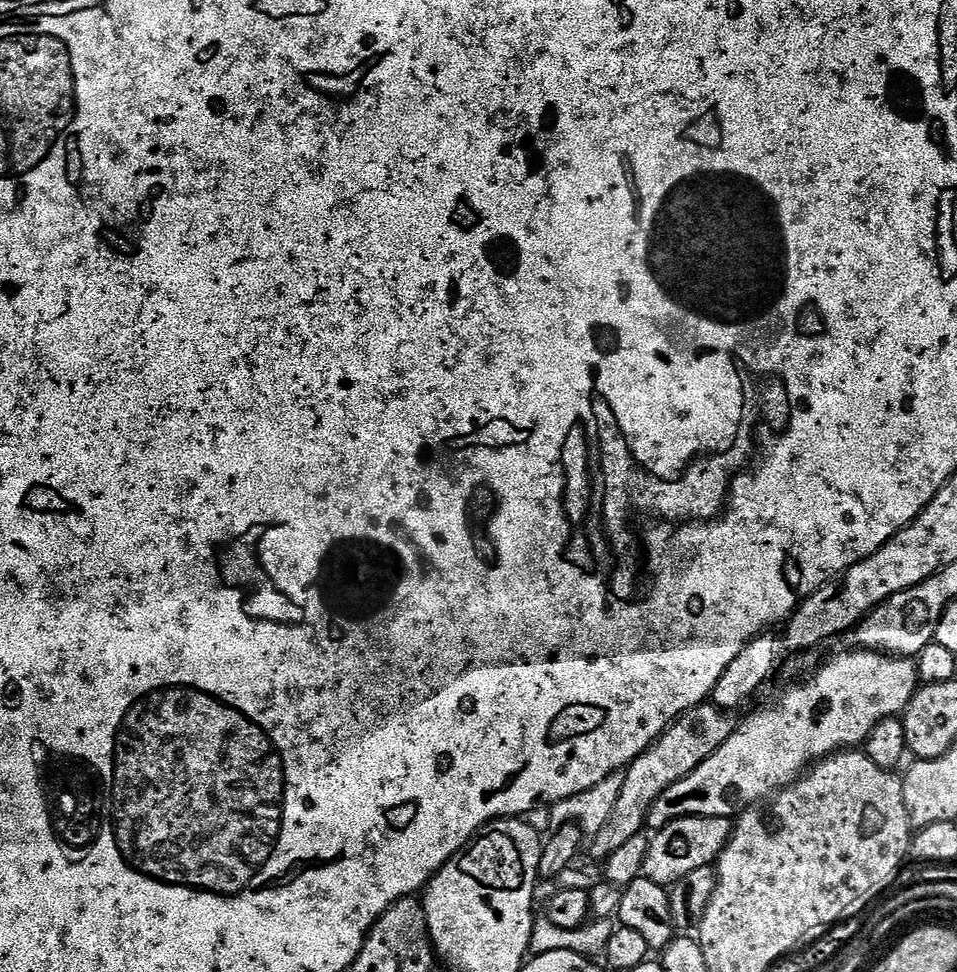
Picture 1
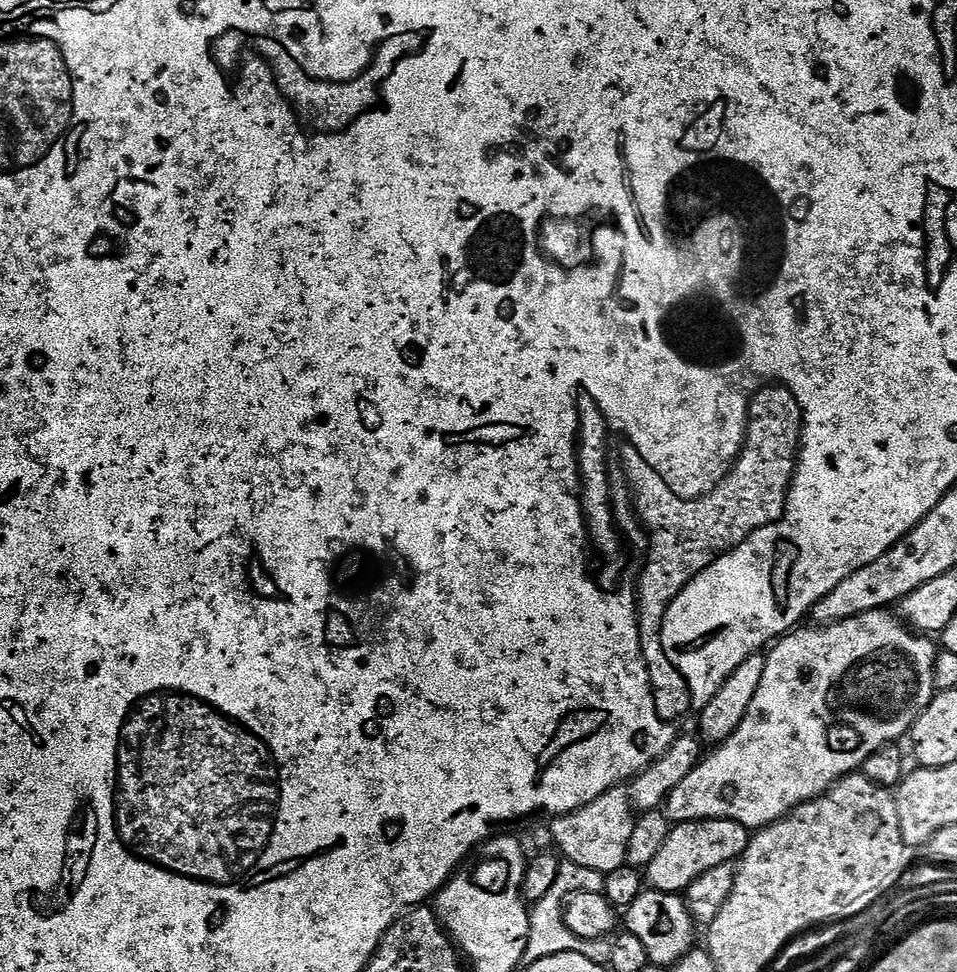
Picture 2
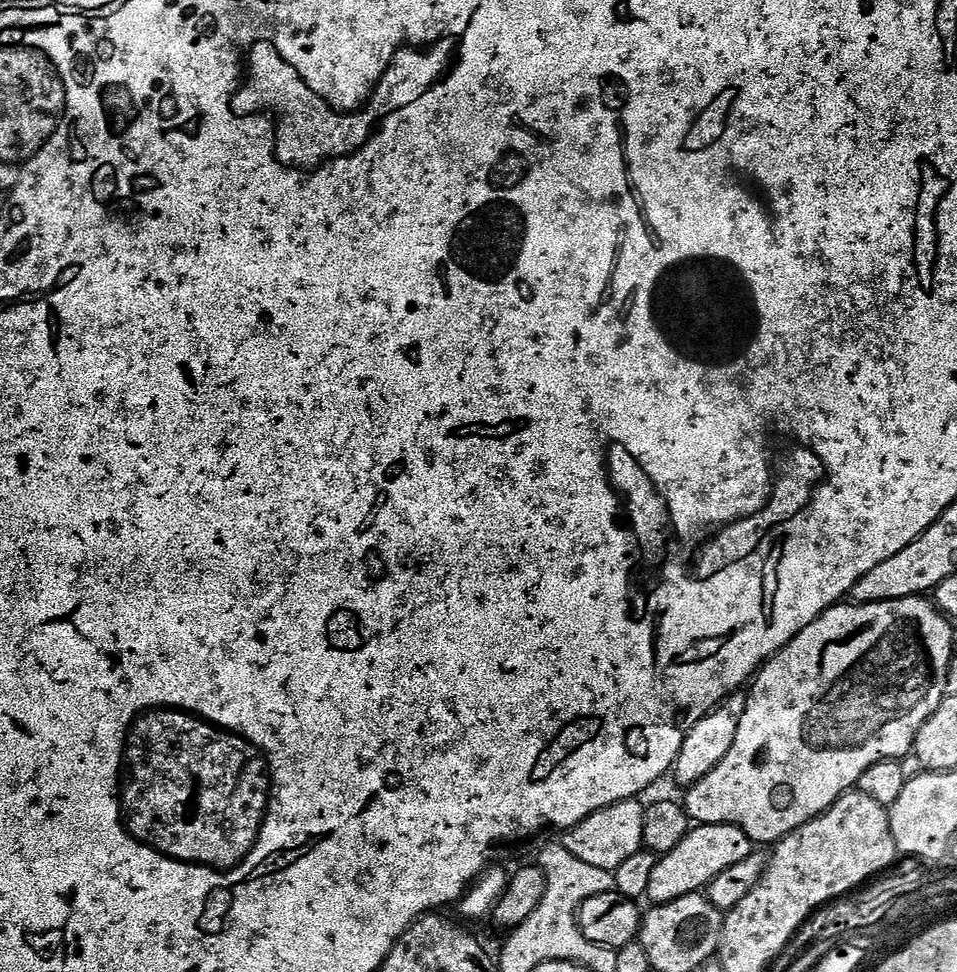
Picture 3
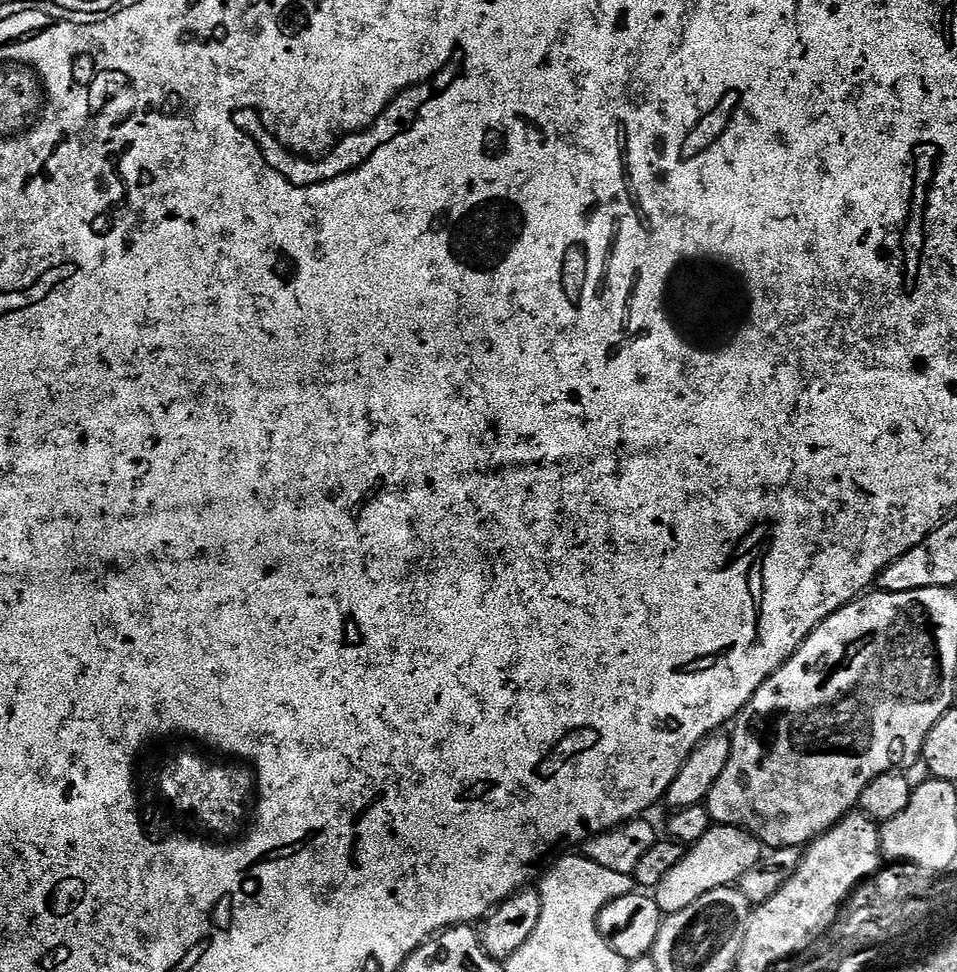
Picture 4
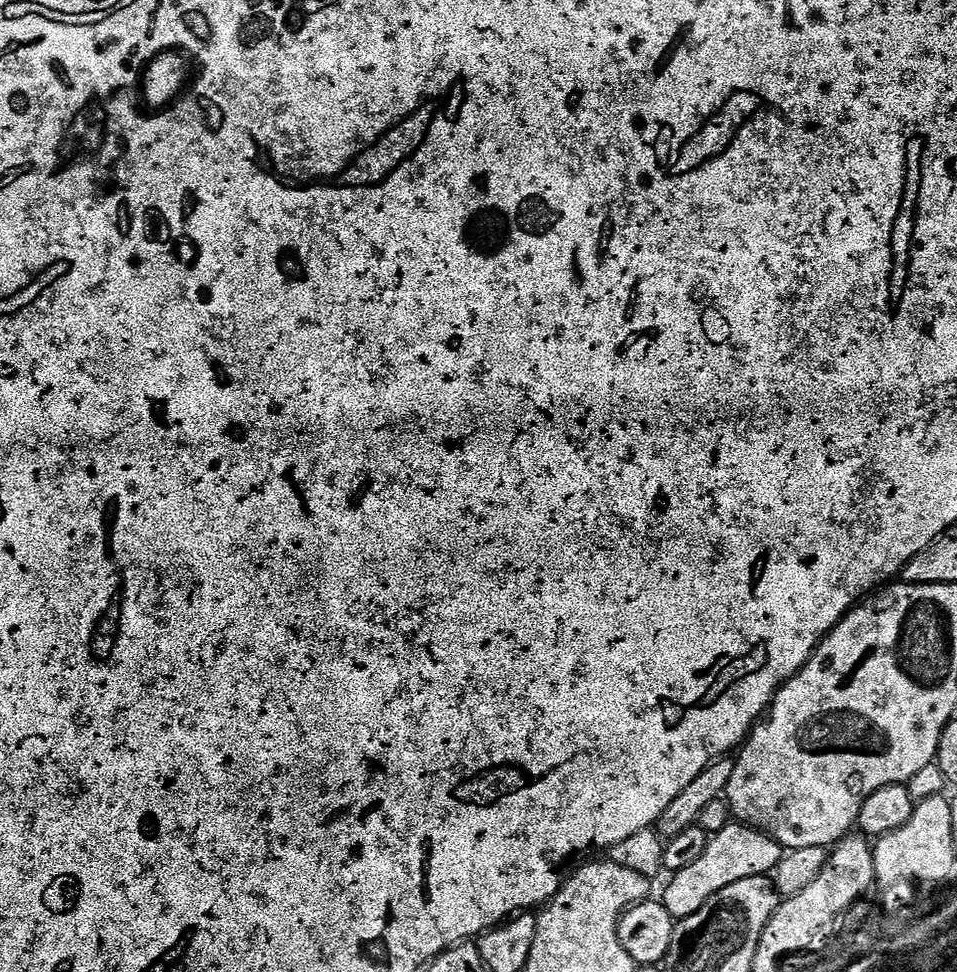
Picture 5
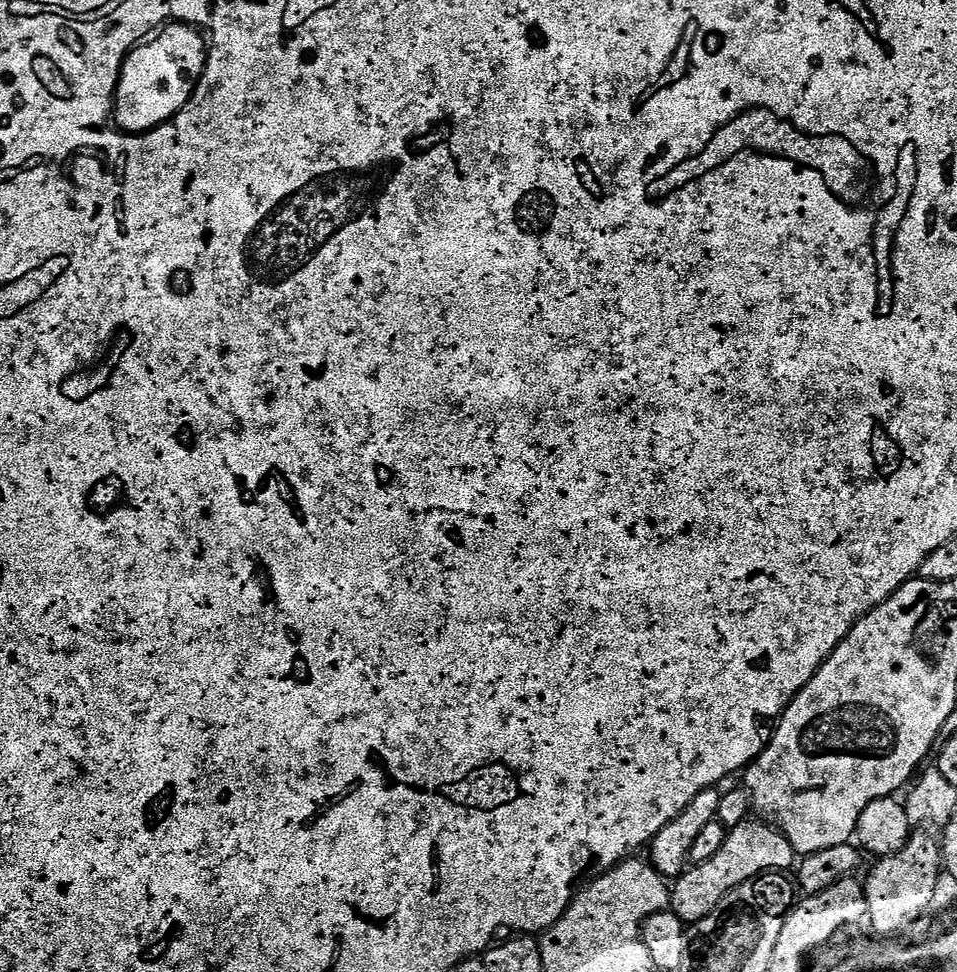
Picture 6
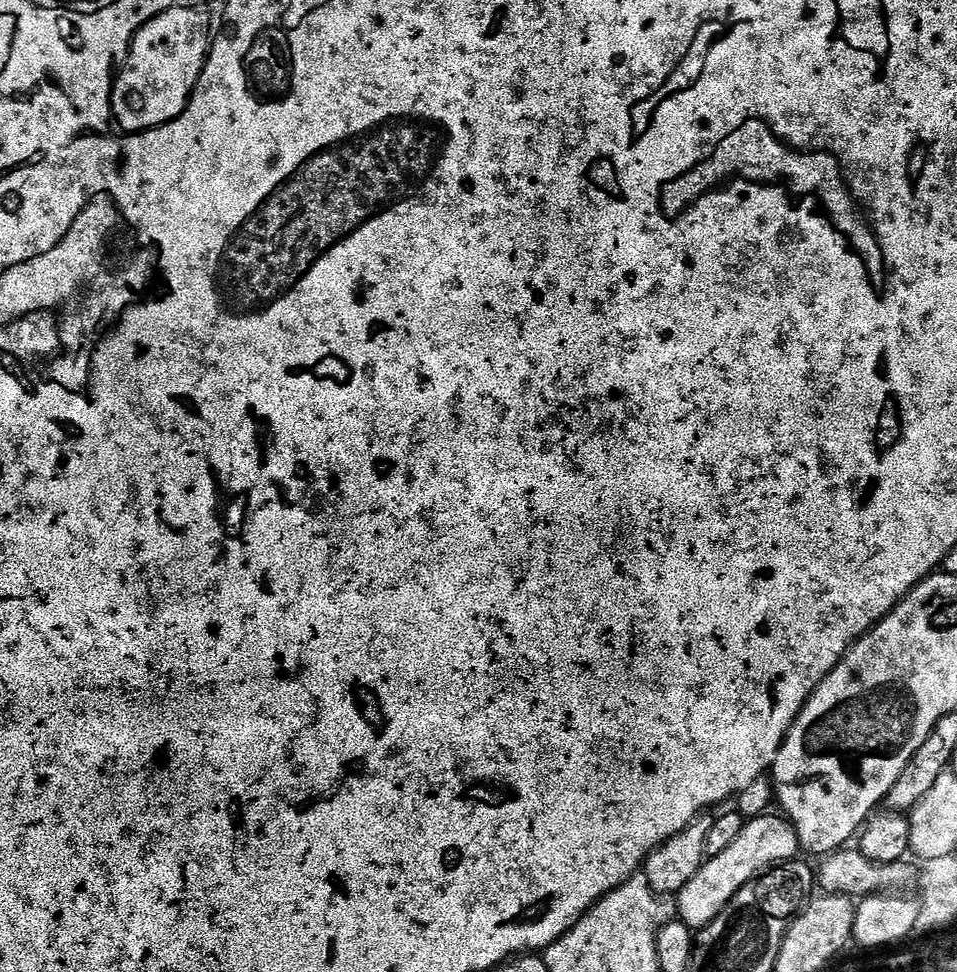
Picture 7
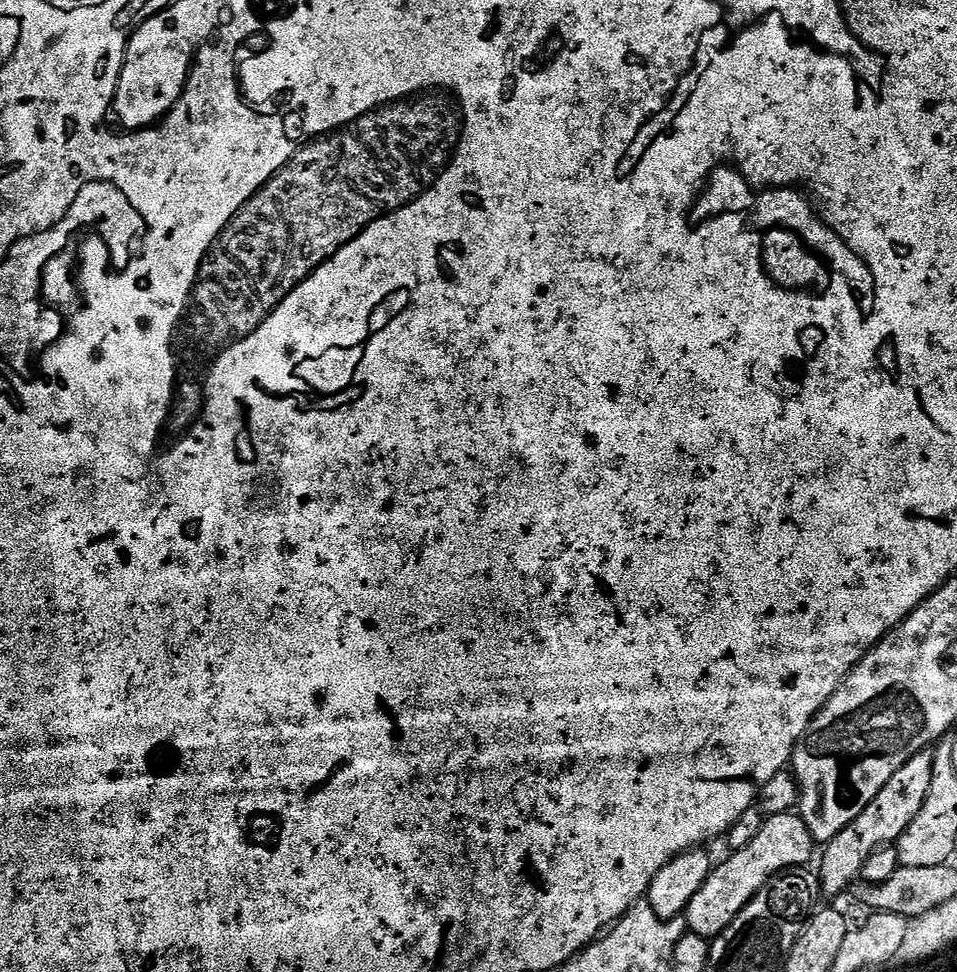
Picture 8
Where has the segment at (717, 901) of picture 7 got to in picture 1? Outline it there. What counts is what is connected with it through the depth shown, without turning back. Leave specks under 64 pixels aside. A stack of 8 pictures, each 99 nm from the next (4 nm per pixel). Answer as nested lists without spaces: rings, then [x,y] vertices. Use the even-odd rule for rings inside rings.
[[[683,816],[681,820],[670,822],[651,837],[643,875],[655,884],[671,886],[686,878],[690,870],[715,865],[732,838],[733,827],[733,821],[722,816]]]

